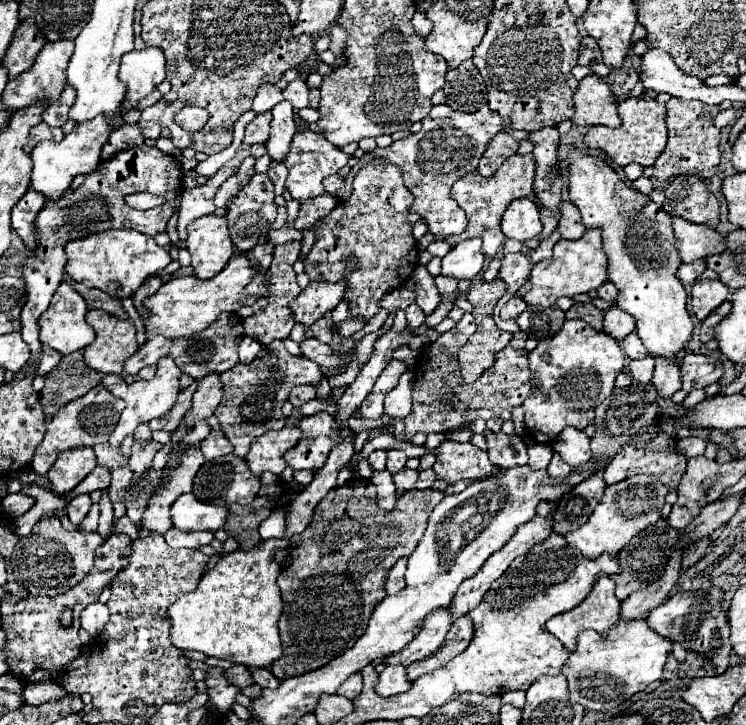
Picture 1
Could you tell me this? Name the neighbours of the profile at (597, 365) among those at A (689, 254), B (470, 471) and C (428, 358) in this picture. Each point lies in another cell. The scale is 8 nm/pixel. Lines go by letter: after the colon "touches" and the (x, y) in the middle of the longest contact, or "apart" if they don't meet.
A: apart
B: apart
C: touches (530, 379)

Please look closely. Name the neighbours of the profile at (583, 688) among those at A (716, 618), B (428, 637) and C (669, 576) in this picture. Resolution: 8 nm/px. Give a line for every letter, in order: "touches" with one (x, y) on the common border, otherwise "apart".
A: touches (655, 630)
B: apart
C: touches (631, 620)

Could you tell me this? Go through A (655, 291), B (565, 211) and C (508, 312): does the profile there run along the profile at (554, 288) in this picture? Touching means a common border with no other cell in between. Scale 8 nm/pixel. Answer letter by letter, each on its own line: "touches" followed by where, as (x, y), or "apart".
A: touches (602, 247)
B: touches (575, 238)
C: touches (527, 292)

